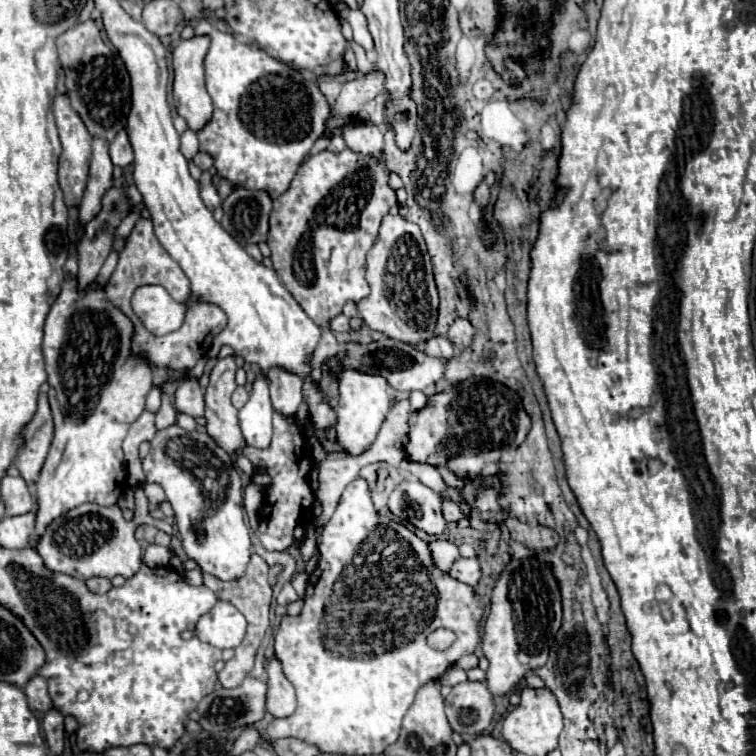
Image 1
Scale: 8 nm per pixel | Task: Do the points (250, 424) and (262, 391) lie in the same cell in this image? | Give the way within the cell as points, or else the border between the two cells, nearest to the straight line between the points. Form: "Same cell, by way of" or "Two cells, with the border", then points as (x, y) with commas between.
Same cell, by way of (254, 407)

